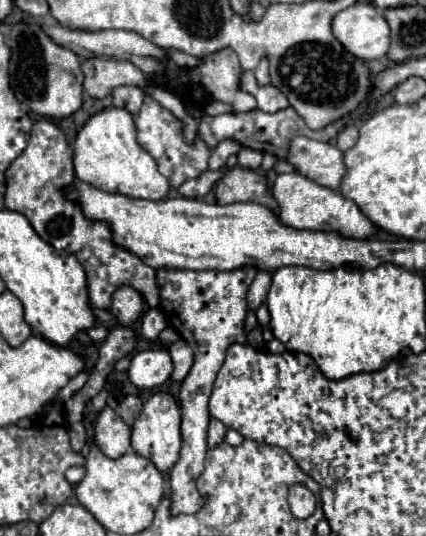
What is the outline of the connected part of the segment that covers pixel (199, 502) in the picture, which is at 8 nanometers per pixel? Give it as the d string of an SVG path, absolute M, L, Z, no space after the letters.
M243 266L229 272L219 270L157 270L157 286L161 296L161 312L169 320L169 326L193 348L195 364L181 384L181 458L169 472L169 500L171 516L195 514L203 506L203 496L199 494L195 482L203 472L203 462L207 456L207 424L209 424L209 396L213 390L215 376L225 362L225 352L233 342L247 342L243 332L243 322L247 314L247 288L257 274L255 266Z

